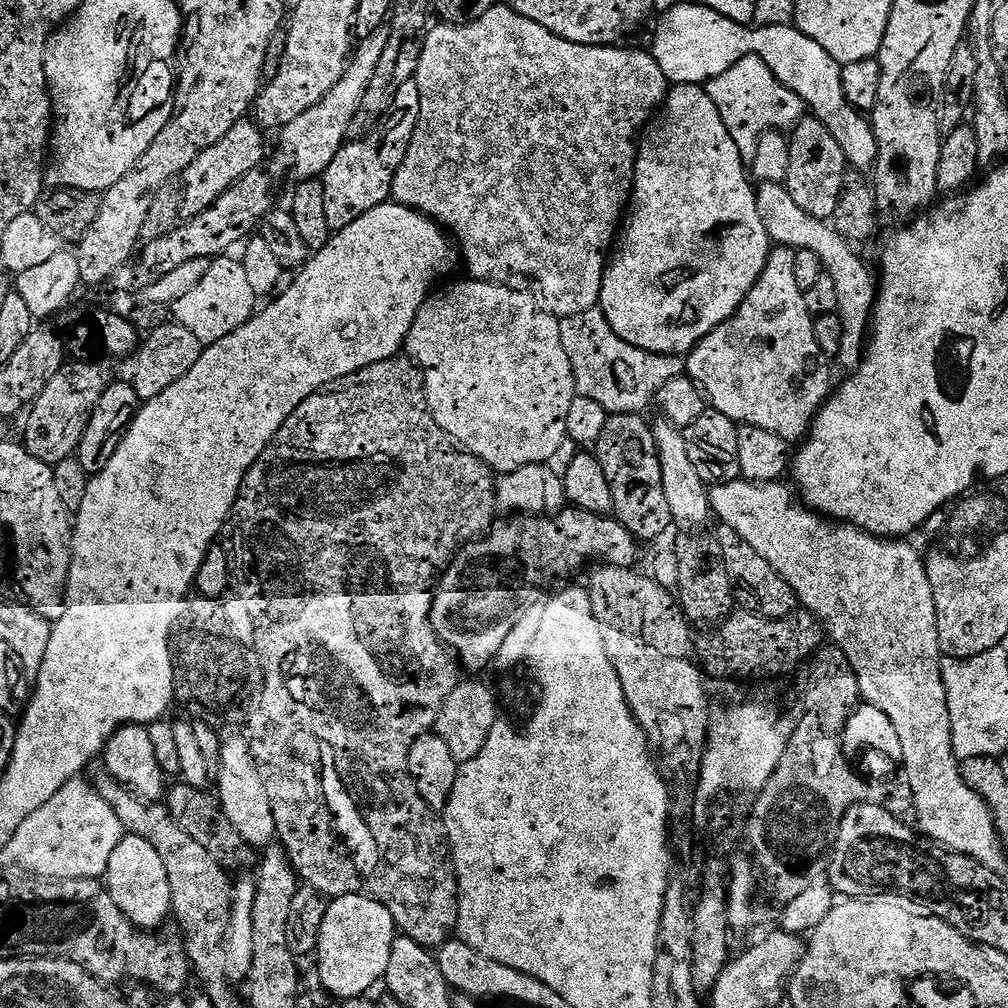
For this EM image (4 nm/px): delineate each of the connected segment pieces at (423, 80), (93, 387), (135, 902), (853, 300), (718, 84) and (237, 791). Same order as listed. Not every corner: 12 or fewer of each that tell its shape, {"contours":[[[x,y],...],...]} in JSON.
{"contours":[[[429,27],[391,199],[599,305],[651,51]],[[65,362],[27,409],[24,448],[73,459],[114,373]],[[125,834],[106,887],[140,930],[172,911],[158,850]],[[778,182],[755,189],[773,245],[818,254],[842,320],[838,362],[863,360],[875,275]],[[751,54],[708,81],[734,146],[791,129],[802,98]],[[249,741],[223,745],[218,799],[253,848],[277,839]]]}

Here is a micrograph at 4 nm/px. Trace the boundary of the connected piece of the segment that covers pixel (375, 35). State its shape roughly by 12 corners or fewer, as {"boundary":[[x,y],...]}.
{"boundary":[[388,32],[355,45],[341,80],[281,127],[271,171],[323,177],[344,147]]}

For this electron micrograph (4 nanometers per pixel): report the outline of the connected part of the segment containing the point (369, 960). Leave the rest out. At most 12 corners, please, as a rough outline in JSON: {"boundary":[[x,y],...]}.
{"boundary":[[338,896],[318,973],[341,1001],[384,978],[398,929],[371,896]]}

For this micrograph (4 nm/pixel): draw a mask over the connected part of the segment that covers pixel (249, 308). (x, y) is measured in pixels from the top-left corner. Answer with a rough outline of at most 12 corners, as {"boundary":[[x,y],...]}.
{"boundary":[[232,254],[171,305],[204,346],[252,319],[258,298]]}

